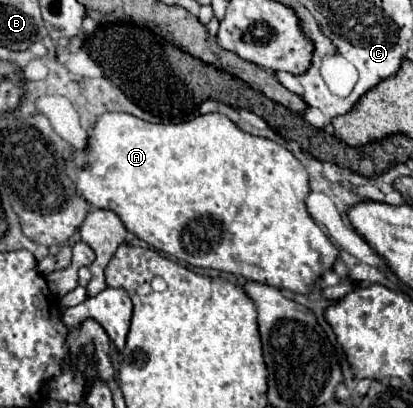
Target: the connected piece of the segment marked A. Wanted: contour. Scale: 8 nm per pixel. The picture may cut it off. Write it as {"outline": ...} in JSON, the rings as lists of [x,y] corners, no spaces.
{"outline":[[[105,113],[99,117],[97,125],[93,127],[91,135],[89,135],[89,145],[85,151],[75,151],[69,159],[67,159],[67,175],[77,183],[77,191],[81,197],[85,197],[93,207],[97,209],[111,209],[115,211],[123,225],[135,233],[139,239],[143,239],[147,245],[165,251],[169,255],[175,255],[177,259],[183,259],[195,267],[211,267],[217,271],[225,271],[225,273],[233,273],[233,275],[241,275],[247,281],[257,281],[257,283],[265,283],[277,289],[289,289],[293,293],[311,293],[313,287],[317,285],[317,281],[333,269],[337,257],[339,257],[339,249],[327,239],[327,235],[317,227],[317,223],[311,219],[307,207],[305,207],[305,199],[309,195],[309,177],[307,177],[307,169],[297,161],[297,157],[287,151],[283,145],[265,139],[265,137],[255,137],[251,133],[241,131],[237,125],[233,125],[225,115],[221,113],[209,113],[209,115],[199,115],[191,121],[183,121],[183,123],[149,123],[143,121],[135,115],[129,113]]]}

